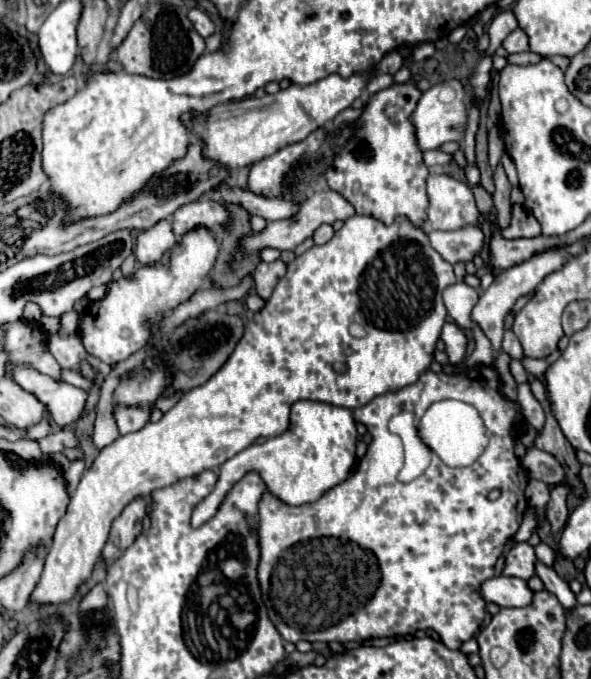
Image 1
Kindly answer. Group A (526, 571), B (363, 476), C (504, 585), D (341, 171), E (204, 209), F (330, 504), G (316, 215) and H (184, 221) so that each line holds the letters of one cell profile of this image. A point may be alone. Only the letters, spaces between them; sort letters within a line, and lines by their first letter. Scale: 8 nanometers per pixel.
A
B F
C
D
E H
G

